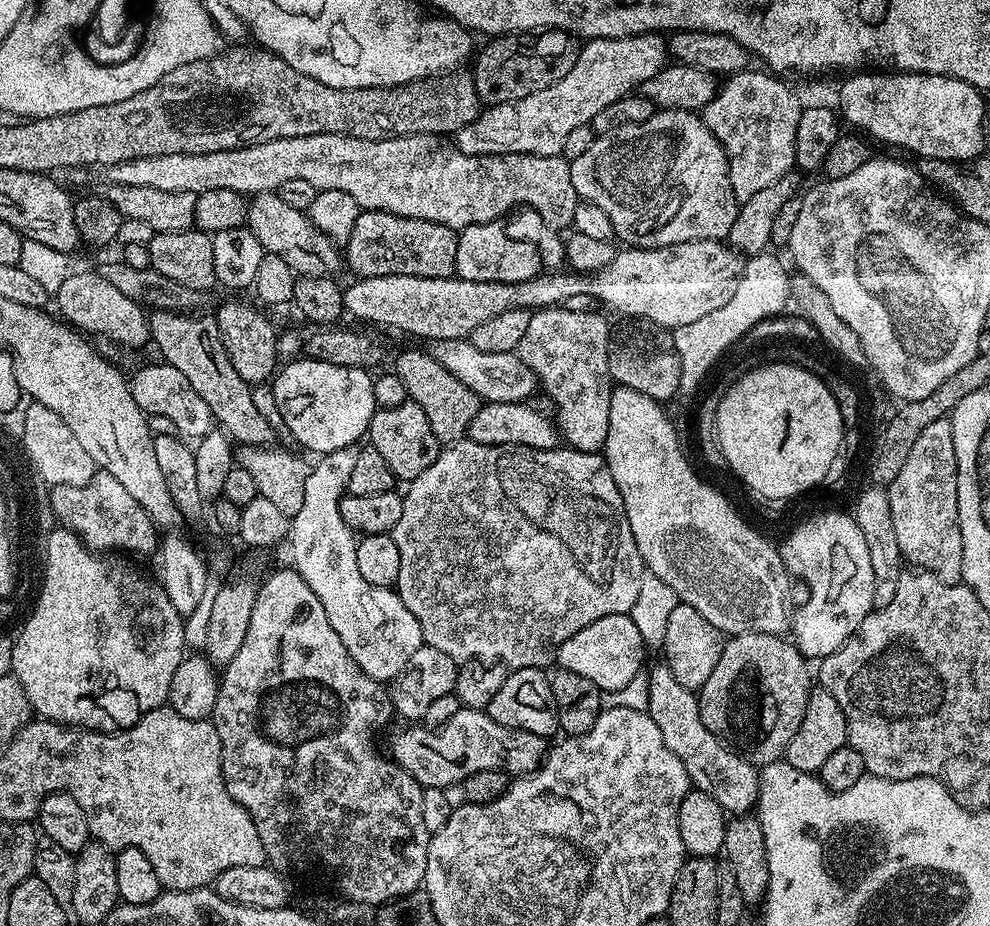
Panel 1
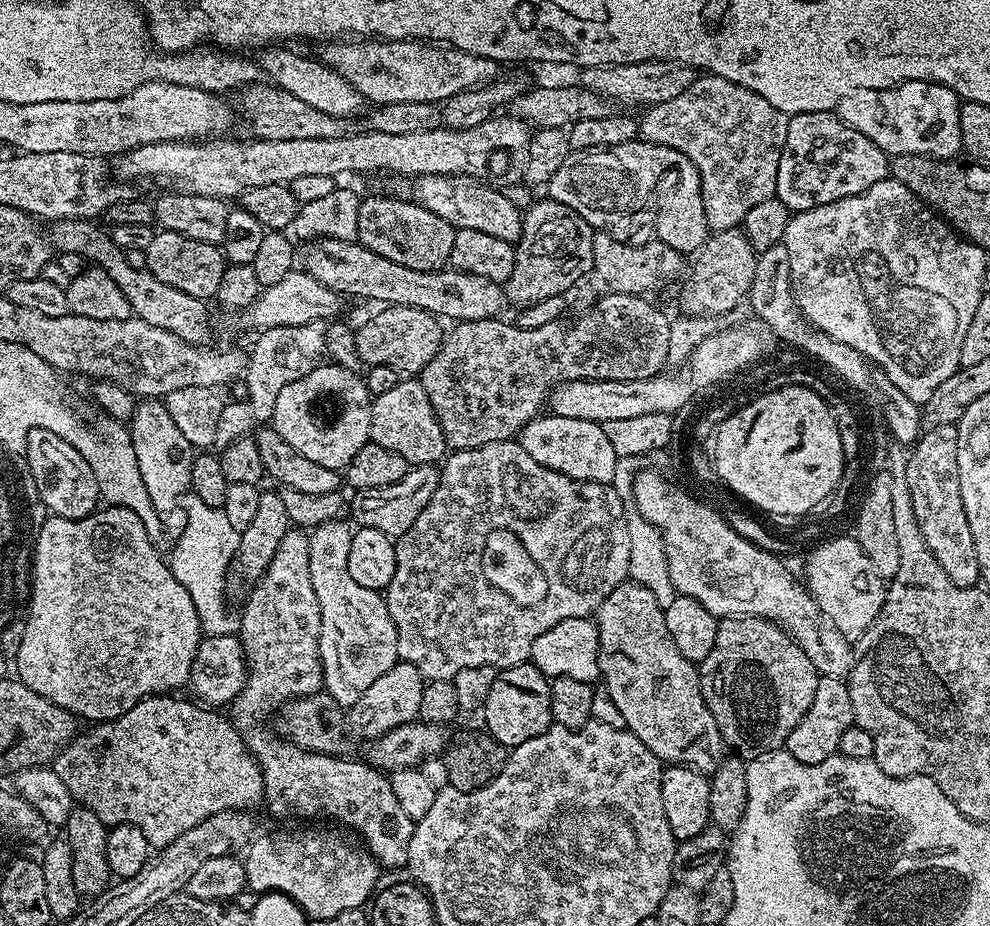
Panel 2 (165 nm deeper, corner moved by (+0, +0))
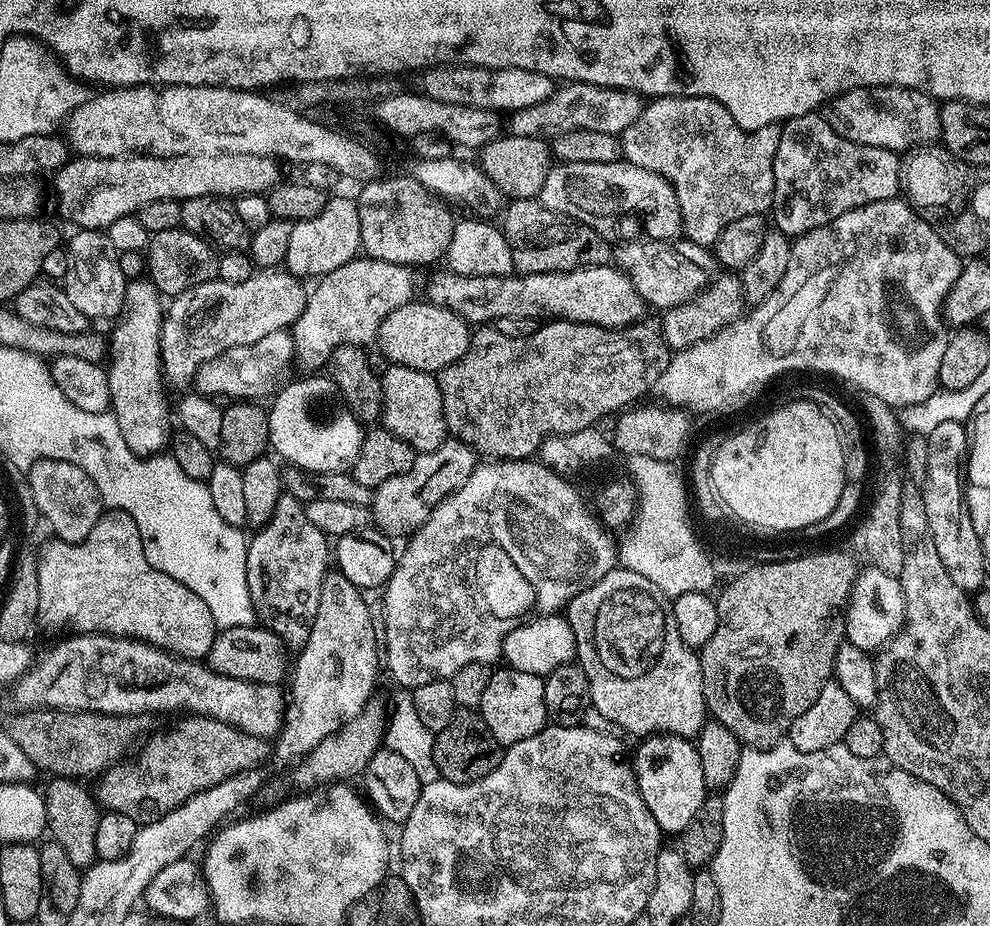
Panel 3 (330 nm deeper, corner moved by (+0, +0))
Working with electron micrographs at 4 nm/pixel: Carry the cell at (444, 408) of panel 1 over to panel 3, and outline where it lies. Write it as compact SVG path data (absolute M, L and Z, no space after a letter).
M553 320L541 323L530 338L506 338L506 334L494 326L477 327L472 347L466 355L438 374L442 410L449 433L471 446L472 451L481 457L496 462L527 460L539 453L549 436L586 430L599 425L603 416L611 417L643 401L647 397L644 395L659 385L670 355L663 331L648 323L631 324L628 328L603 328Z

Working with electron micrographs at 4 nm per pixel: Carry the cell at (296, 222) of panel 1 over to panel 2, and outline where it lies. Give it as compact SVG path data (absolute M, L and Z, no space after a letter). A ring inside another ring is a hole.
M318 239L305 243L302 248L302 268L322 286L348 296L361 296L364 300L377 300L377 305L410 306L426 310L432 316L448 322L462 320L494 320L501 315L506 297L501 285L478 274L441 270L410 270L410 266L398 266L382 254L374 254L359 242ZM304 248L304 252L303 252ZM304 260L304 264L303 264ZM348 295L348 296L347 296ZM445 316L445 317L444 317Z

